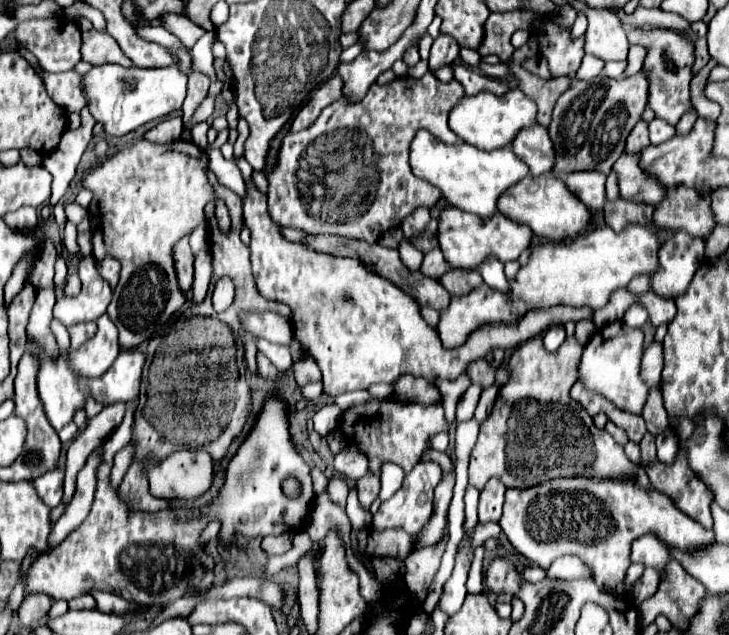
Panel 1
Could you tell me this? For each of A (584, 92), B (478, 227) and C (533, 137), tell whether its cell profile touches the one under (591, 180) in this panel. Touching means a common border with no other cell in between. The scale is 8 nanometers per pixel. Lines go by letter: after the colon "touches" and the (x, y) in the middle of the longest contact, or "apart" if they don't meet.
A: touches (587, 170)
B: apart
C: apart

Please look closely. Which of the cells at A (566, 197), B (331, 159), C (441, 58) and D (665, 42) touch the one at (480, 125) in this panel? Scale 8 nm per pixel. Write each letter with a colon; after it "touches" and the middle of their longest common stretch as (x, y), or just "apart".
A: apart
B: touches (447, 119)
C: apart
D: apart

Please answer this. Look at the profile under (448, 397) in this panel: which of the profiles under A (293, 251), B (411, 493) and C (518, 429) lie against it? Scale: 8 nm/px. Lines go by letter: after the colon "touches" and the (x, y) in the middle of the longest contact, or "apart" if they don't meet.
A: touches (449, 380)
B: apart
C: apart

